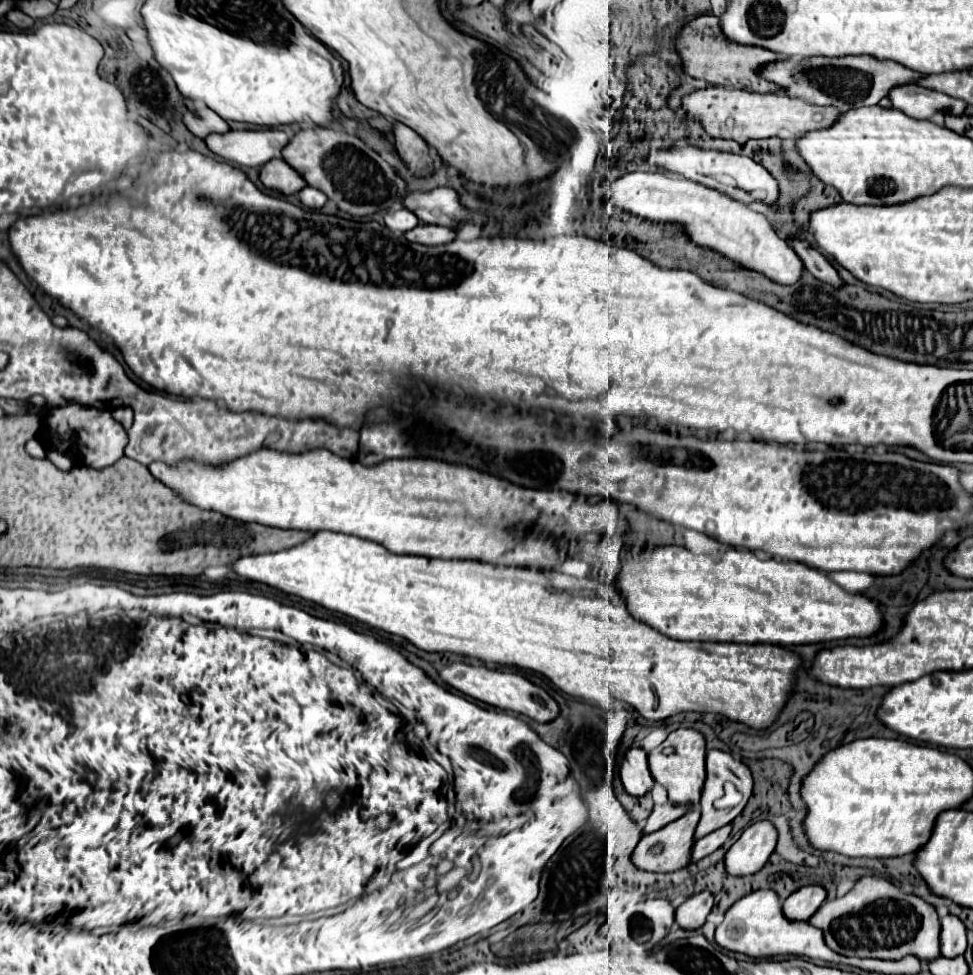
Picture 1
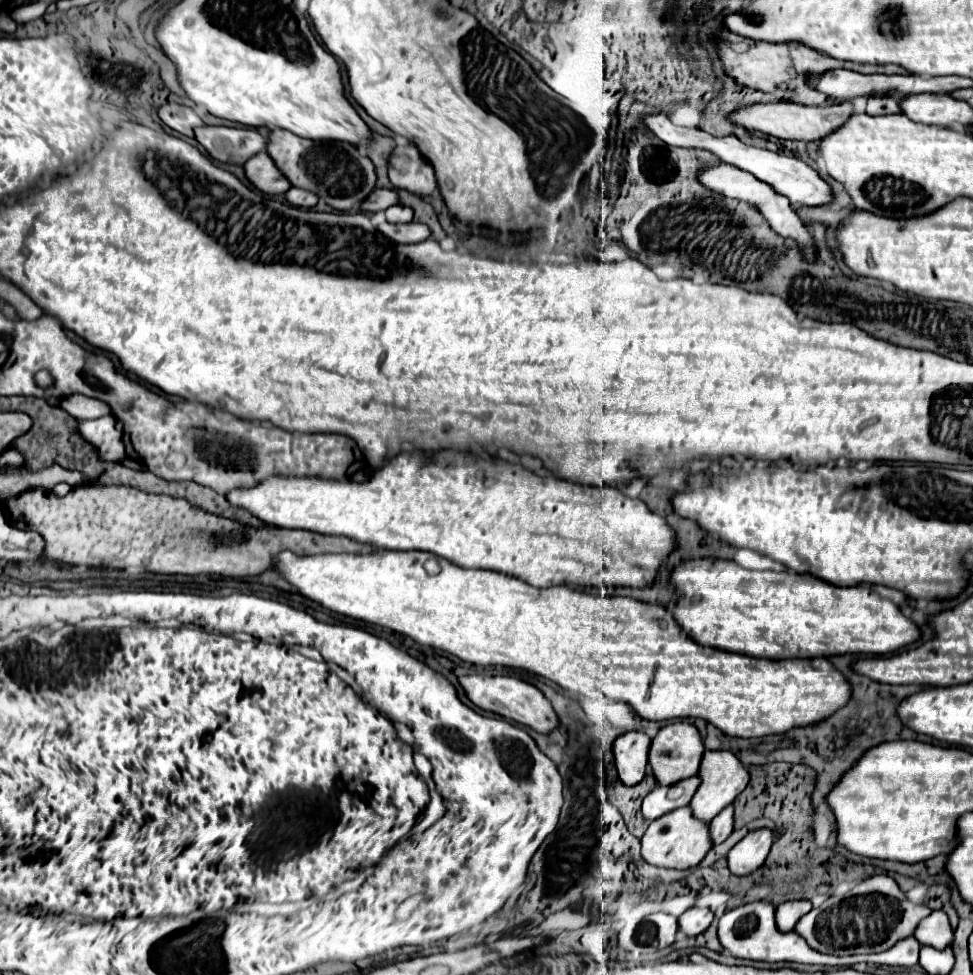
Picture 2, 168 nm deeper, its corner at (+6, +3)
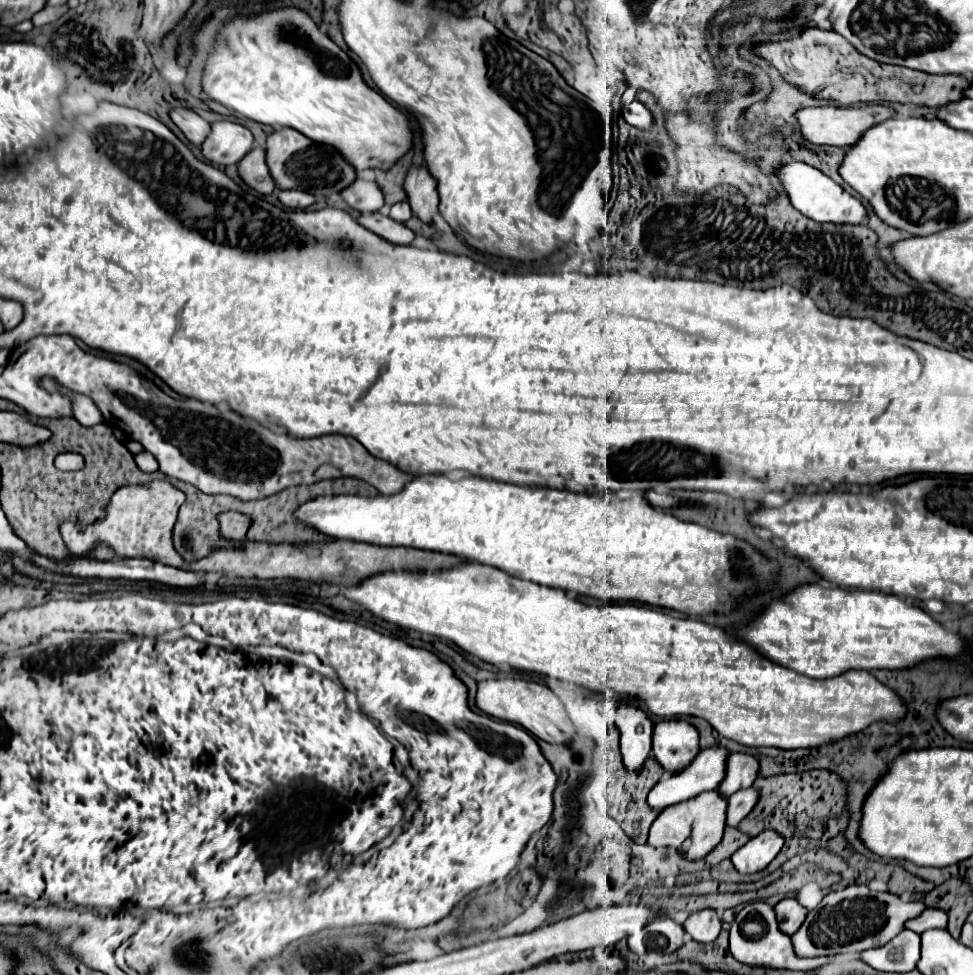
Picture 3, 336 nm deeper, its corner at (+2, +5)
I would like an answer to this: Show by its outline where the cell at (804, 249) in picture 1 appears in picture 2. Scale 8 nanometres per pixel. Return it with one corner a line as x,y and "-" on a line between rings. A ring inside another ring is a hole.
720,162
718,166
712,166
712,168
702,168
698,178
700,178
700,182
702,182
704,186
708,186
708,188
712,188
712,190
720,190
720,194
724,194
724,196
728,196
728,198
738,198
738,200
744,200
744,202
752,202
752,204
760,210
760,214
764,214
764,218
772,224
772,230
776,230
776,232
778,232
780,236
784,236
784,238
794,238
794,240
798,240
798,244
800,244
800,248
802,248
806,260
814,262
816,250
814,250
814,246
812,246
812,238
810,238
808,228
806,228
804,222
800,220
800,216
790,208
790,202
788,202
784,196
776,194
776,192
772,190
772,186
768,186
766,182
760,182
758,178
752,178
752,174
748,174
748,172
744,172
744,170
736,170
736,166
728,166
728,164
724,164
724,162

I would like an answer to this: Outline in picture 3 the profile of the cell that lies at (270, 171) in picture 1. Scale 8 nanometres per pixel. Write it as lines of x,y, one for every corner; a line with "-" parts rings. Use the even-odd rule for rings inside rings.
254,148
252,152
248,152
248,156
244,156
244,160
240,160
238,164
238,174
250,188
260,194
272,194
276,190
276,182
272,182
266,164
264,148

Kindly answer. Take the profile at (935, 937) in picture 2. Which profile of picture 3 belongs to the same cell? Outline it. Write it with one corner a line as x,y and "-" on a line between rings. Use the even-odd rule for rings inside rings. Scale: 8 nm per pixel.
926,908
918,918
908,920
906,928
914,930
916,934
922,934
930,928
946,928
948,926
948,916
944,916
944,912
940,912
938,908

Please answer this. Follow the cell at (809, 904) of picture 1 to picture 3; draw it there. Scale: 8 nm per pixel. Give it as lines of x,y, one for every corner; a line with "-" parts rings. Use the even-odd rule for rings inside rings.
786,898
786,900
780,900
776,906
776,918
778,918
778,924
780,924
780,930
788,936
792,936
804,922
808,910
804,906
800,906
794,898

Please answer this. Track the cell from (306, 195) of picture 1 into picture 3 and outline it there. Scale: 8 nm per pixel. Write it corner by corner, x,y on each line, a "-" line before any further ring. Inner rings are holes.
280,190
278,198
288,208
308,208
314,204
314,196
304,190

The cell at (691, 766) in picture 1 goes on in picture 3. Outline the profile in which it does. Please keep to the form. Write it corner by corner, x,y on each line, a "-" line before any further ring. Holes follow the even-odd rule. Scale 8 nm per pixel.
660,720
654,724
652,752
666,772
682,772
700,752
698,730
684,720

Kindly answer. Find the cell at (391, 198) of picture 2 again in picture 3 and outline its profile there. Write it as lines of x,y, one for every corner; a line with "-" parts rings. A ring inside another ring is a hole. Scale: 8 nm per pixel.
358,178
352,186
342,192
342,198
358,212
378,212
384,206
384,194
376,182
366,182

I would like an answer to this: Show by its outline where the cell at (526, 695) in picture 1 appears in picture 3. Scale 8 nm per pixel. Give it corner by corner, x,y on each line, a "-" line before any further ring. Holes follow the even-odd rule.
520,678
482,680
478,682
476,706
490,716
518,724
526,728
530,734
534,734
536,738
542,738
552,744
568,744
574,738
574,724
570,722
558,696
548,686
542,686
536,682
526,682

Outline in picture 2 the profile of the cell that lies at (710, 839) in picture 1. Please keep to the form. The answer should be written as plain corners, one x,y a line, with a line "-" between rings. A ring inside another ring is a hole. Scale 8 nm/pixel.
730,804
728,808
724,808
724,810
710,822
710,826
712,826
712,842
714,842
714,844
724,842
724,840
732,834
732,830
734,830
734,806

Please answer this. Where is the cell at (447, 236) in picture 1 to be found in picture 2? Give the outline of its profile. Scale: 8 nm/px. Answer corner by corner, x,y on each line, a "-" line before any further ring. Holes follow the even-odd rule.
384,222
378,226
378,230
386,238
390,238
392,242
398,242
398,244
416,244
416,242
424,242
430,236
428,226
418,224
418,222
410,222
410,224

